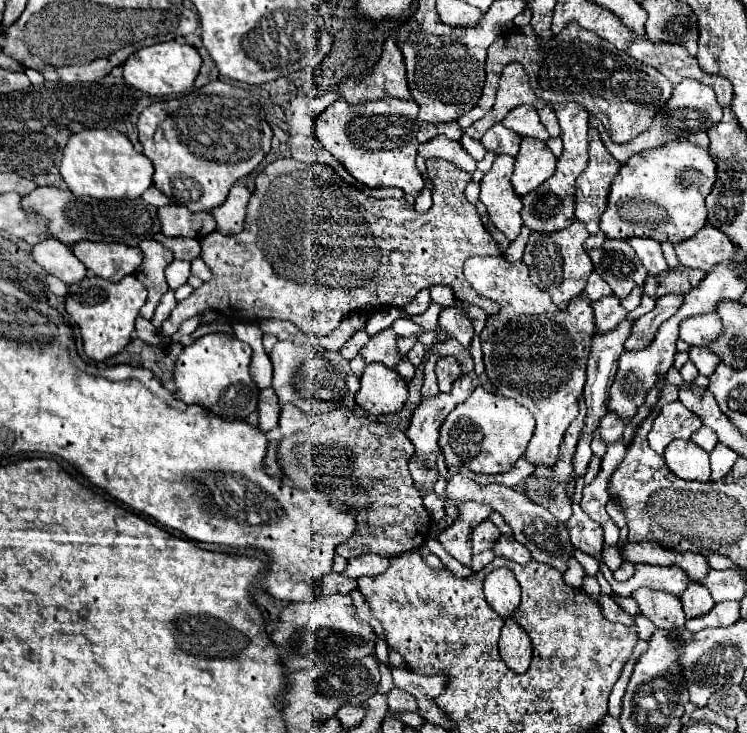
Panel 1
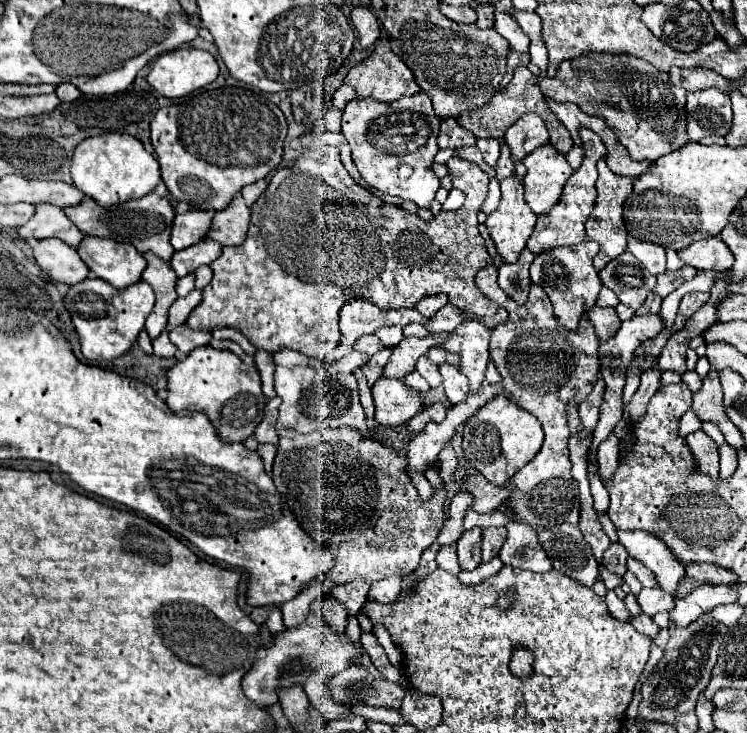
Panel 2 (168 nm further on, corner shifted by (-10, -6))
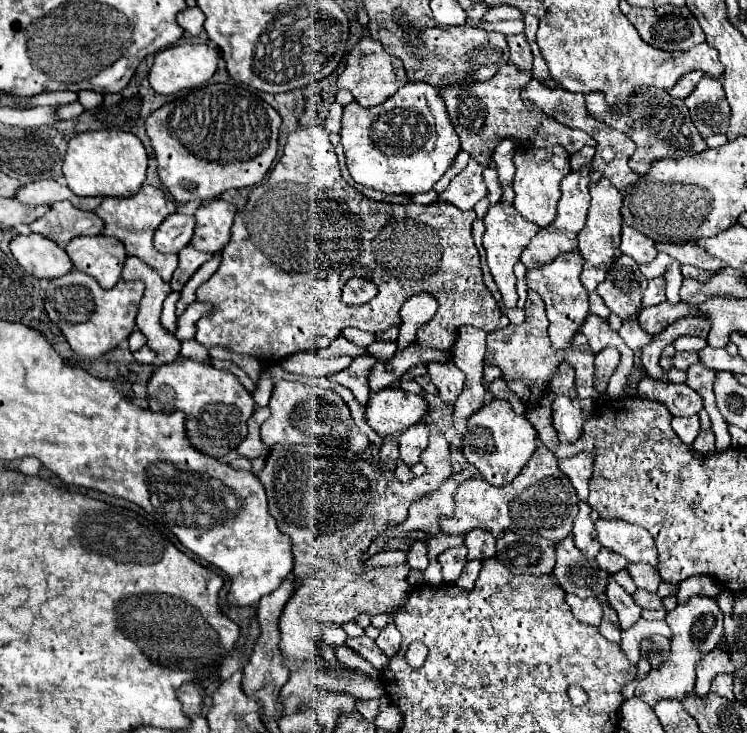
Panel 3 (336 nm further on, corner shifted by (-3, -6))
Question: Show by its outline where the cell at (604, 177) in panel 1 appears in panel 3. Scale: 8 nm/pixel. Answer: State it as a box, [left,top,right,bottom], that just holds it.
[577,179,623,293]

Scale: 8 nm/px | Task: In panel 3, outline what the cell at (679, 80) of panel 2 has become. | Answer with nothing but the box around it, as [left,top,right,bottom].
[669,71,703,99]

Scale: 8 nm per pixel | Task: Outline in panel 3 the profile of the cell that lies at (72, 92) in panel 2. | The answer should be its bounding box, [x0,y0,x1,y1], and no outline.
[79,91,103,109]

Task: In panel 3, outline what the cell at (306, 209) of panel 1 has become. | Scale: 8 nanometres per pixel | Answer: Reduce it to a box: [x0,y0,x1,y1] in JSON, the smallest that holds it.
[195,125,509,361]

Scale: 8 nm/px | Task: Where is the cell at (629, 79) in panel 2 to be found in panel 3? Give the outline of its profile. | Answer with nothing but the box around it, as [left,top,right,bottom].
[587,89,707,175]

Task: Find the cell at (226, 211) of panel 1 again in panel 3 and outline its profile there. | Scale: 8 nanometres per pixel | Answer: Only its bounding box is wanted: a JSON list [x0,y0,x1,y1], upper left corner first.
[191,199,235,253]

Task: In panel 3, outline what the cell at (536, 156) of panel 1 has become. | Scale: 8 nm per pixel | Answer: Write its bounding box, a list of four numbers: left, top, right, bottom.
[513,145,571,227]

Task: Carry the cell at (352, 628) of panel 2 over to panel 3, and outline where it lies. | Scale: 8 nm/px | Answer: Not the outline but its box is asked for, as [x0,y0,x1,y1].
[347,637,389,671]

